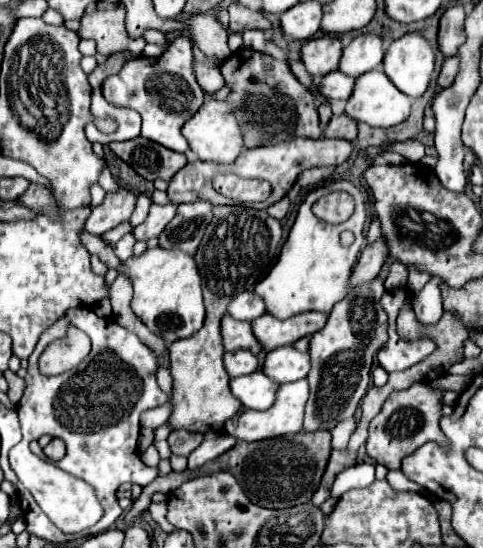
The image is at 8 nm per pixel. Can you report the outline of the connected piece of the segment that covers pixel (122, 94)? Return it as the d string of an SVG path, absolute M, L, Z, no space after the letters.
M179 35L169 49L157 57L135 57L129 59L119 73L107 77L101 85L103 97L119 107L131 107L141 113L143 127L141 135L145 139L151 139L155 143L165 145L167 149L173 149L177 153L189 155L193 159L193 153L189 149L187 139L183 137L181 129L185 121L189 121L203 105L205 91L195 79L195 57L193 57L193 41L187 35Z

